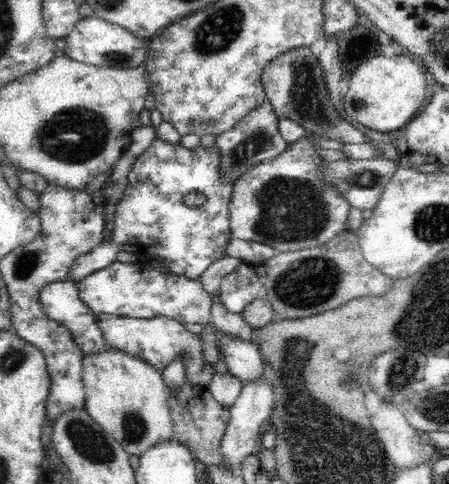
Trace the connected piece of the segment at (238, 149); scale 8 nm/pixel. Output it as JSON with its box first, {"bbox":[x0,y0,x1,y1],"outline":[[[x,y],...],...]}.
{"bbox":[216,100,290,186],"outline":[[[266,100],[247,112],[232,128],[216,136],[216,147],[220,148],[220,175],[227,176],[232,186],[248,168],[276,158],[290,145],[278,131],[278,120],[279,116],[276,116],[272,105]]]}

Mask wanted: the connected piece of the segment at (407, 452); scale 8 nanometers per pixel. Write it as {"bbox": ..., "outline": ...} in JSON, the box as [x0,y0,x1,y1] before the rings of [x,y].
{"bbox":[370,400,426,464],"outline":[[[380,400],[379,409],[370,416],[374,436],[384,446],[390,461],[400,464],[419,463],[426,455],[422,449],[422,438],[410,426],[402,409]]]}

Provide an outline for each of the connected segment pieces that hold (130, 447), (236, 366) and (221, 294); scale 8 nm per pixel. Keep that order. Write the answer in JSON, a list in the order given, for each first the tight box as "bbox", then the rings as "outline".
[{"bbox":[81,346,173,455],"outline":[[[112,346],[90,353],[81,360],[85,407],[88,414],[114,437],[129,455],[143,453],[160,441],[173,438],[173,420],[163,372],[152,367],[146,359]]]},{"bbox":[215,330,264,386],"outline":[[[217,330],[215,335],[217,347],[227,369],[234,378],[243,383],[243,386],[248,384],[248,381],[257,381],[264,376],[264,357],[252,340],[230,337],[228,333],[222,333],[220,330]]]},{"bbox":[216,263,263,315],"outline":[[[241,263],[216,290],[216,298],[232,315],[241,315],[248,304],[263,297],[260,278],[252,264]]]}]

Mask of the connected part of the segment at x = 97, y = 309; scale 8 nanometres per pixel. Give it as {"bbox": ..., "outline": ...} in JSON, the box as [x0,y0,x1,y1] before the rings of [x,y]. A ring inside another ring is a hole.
{"bbox":[76,261,213,326],"outline":[[[117,261],[84,277],[76,287],[84,305],[96,316],[110,314],[147,320],[164,316],[179,321],[182,325],[196,323],[204,326],[211,322],[213,298],[199,280],[189,280],[173,273],[161,274],[149,264],[124,264]]]}

